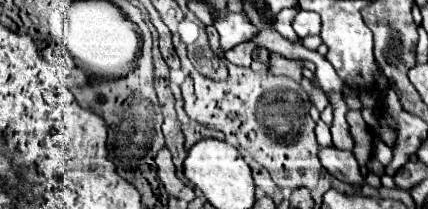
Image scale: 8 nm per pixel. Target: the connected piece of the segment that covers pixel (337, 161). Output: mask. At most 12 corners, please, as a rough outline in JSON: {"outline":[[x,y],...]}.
{"outline":[[318,151],[318,159],[340,181],[362,185],[352,151]]}

